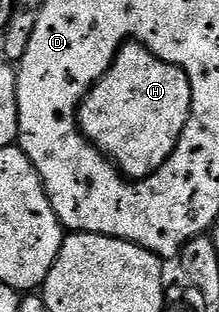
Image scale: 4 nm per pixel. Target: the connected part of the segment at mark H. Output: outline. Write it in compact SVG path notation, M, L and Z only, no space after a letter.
M126 43L117 50L113 66L94 83L89 94L81 100L81 108L77 110L77 124L81 127L81 134L117 166L122 177L139 181L159 171L159 167L163 167L163 163L171 159L183 135L183 127L190 111L191 83L185 72L179 66L159 59L145 45Z

